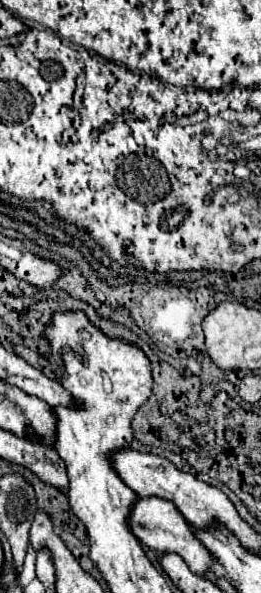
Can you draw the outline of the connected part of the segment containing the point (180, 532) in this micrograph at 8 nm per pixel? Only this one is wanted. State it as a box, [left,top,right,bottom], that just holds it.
[130,496,214,576]

